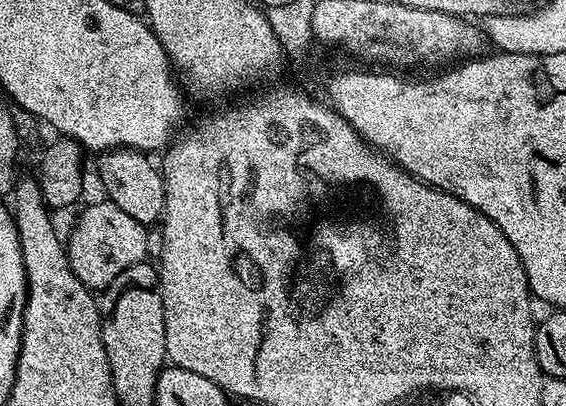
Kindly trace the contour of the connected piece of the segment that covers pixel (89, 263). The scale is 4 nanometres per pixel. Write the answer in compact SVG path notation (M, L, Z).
M111 201L91 204L82 210L70 238L67 238L65 247L71 269L87 288L105 290L118 274L148 259L149 232L148 225L138 222Z

